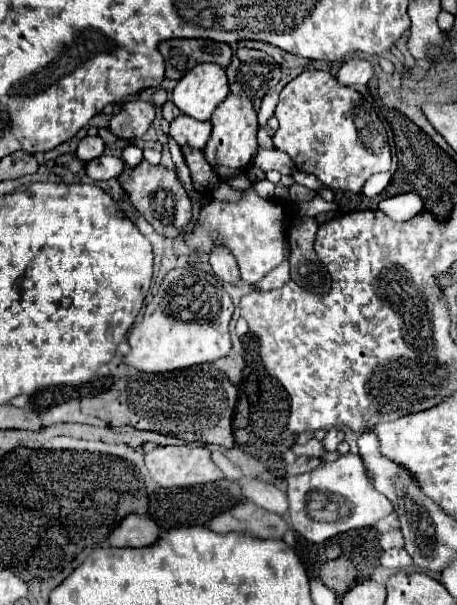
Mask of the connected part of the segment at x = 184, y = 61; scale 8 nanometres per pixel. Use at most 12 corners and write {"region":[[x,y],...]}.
{"region":[[210,39],[160,43],[166,77],[198,63],[230,65],[232,47]]}

